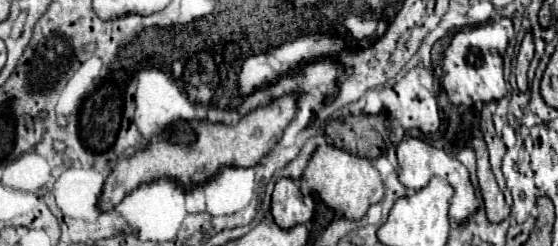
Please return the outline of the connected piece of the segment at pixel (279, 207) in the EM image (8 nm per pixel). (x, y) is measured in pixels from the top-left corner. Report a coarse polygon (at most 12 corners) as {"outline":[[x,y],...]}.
{"outline":[[290,178],[272,194],[272,216],[280,228],[313,218],[311,195]]}

